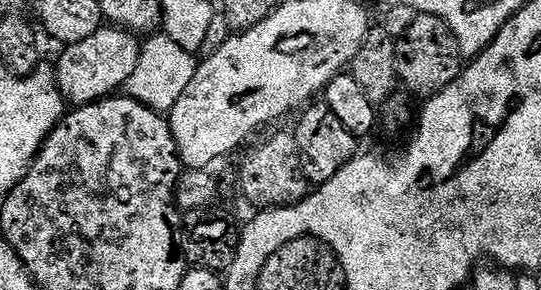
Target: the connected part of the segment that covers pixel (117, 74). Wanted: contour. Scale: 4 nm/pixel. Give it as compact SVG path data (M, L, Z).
M113 26L100 27L96 30L96 34L92 34L92 38L84 38L84 42L67 44L61 51L62 57L56 60L56 66L62 70L62 82L58 85L58 89L62 91L63 97L74 106L95 104L97 100L107 99L111 94L125 89L136 70L138 60L144 55L144 48L139 37L132 32L125 32L124 29Z

